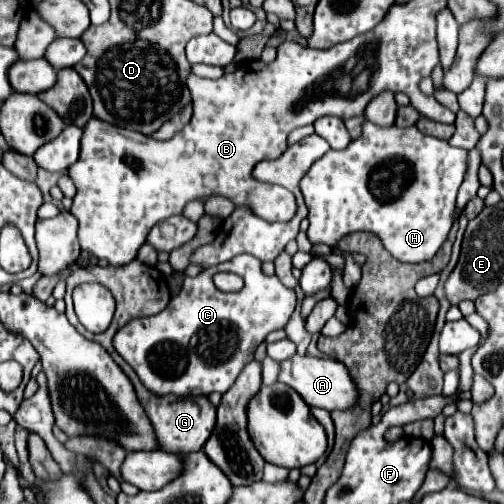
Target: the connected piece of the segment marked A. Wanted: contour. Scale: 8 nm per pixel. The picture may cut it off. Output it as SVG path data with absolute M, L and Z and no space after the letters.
M292 356L282 362L282 370L278 376L280 382L292 386L308 406L324 408L328 412L332 410L344 410L344 408L354 408L356 400L360 396L348 368L338 362L338 360L328 360L328 358L306 358L306 356Z

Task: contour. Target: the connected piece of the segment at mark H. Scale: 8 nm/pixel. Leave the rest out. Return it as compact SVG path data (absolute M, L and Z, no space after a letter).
M366 120L362 136L352 140L344 150L330 150L316 160L300 182L304 202L308 208L308 240L312 244L328 244L336 248L340 238L352 232L376 234L384 248L400 262L426 262L444 244L452 222L456 192L466 172L466 150L452 148L446 140L422 134L416 126L410 128L382 128Z

